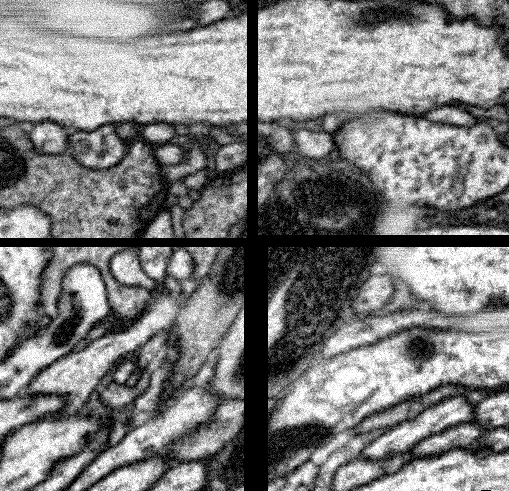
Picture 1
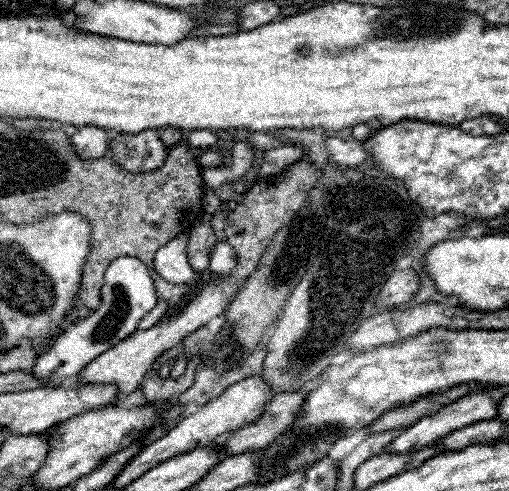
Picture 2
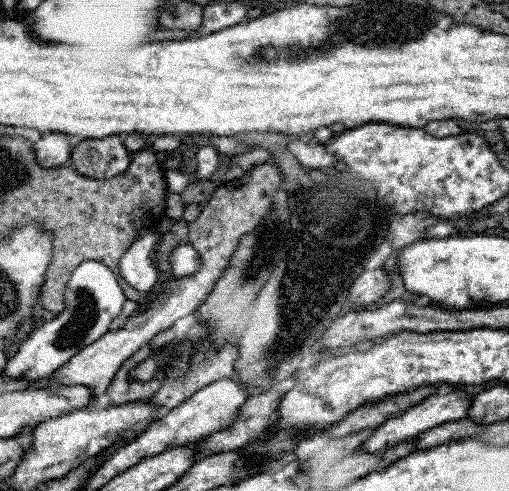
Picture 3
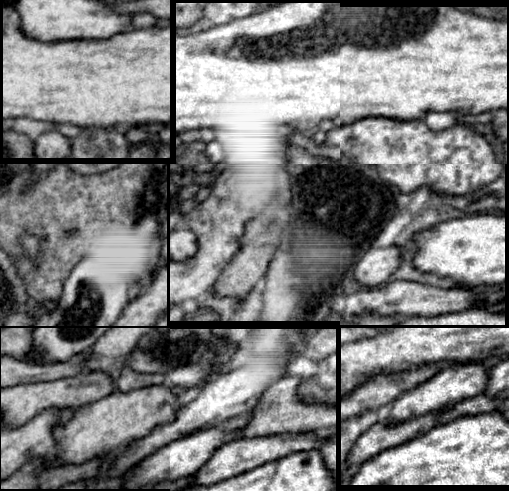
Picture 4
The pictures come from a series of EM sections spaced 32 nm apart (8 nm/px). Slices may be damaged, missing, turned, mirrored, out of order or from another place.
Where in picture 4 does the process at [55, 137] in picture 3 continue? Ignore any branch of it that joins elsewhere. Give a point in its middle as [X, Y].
[52, 146]

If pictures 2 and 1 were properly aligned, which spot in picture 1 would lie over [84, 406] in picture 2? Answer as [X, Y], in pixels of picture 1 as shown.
[40, 413]

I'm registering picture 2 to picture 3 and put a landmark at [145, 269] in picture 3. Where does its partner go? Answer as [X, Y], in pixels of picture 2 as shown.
[179, 265]

